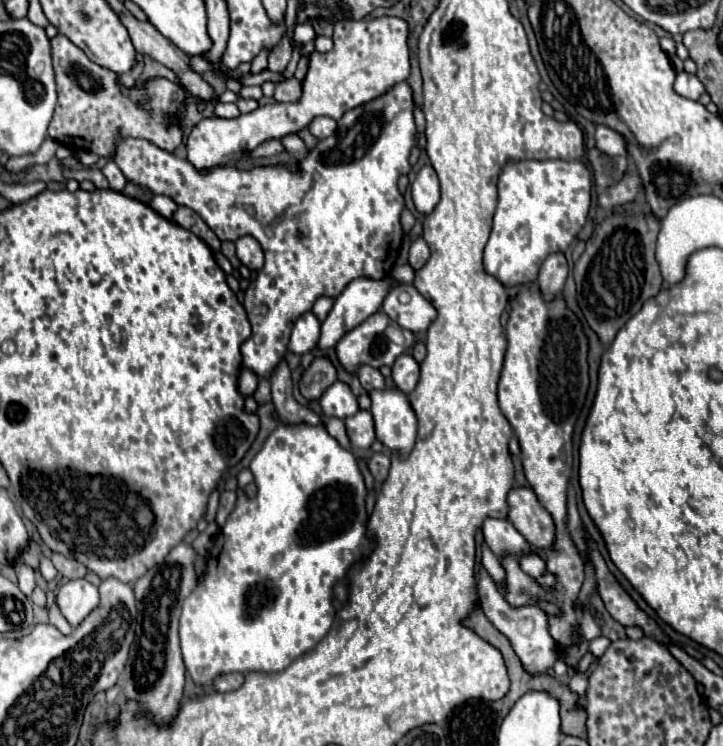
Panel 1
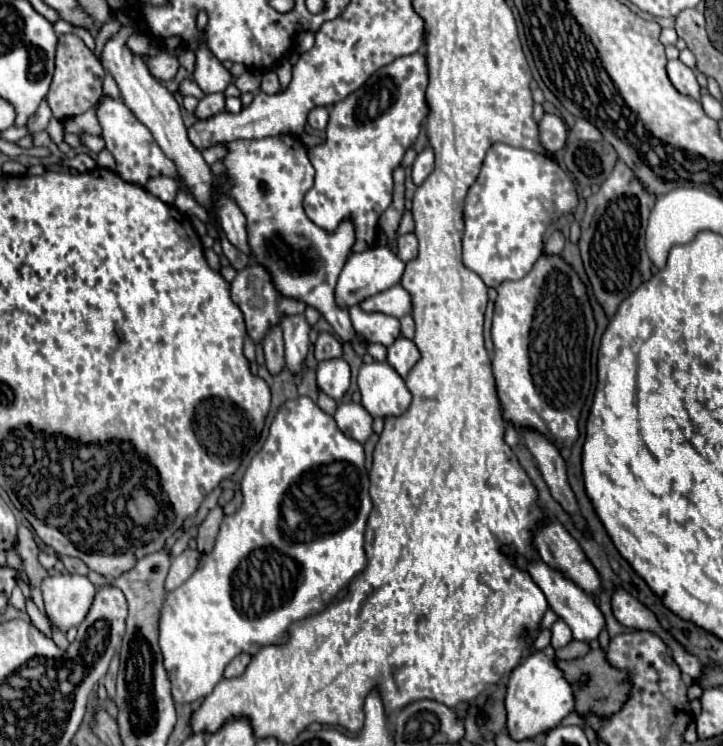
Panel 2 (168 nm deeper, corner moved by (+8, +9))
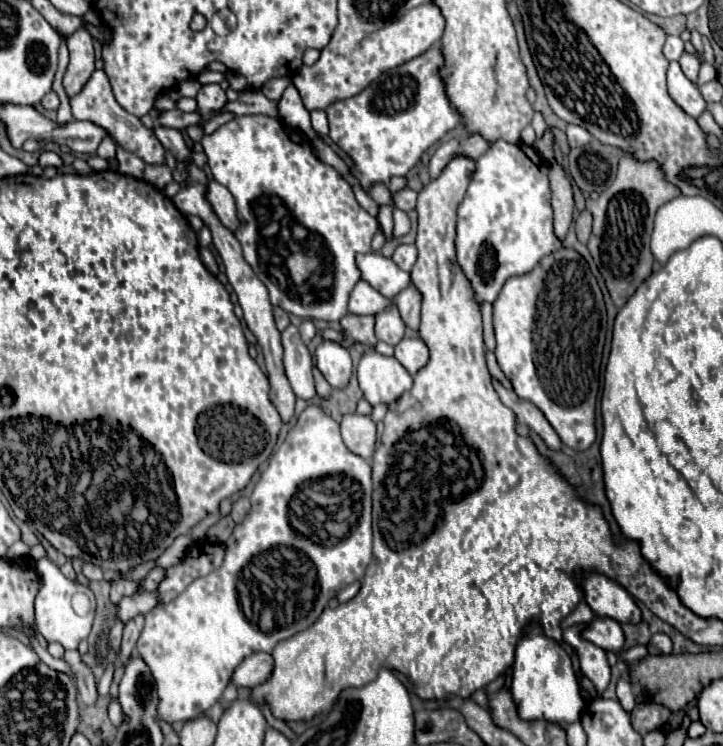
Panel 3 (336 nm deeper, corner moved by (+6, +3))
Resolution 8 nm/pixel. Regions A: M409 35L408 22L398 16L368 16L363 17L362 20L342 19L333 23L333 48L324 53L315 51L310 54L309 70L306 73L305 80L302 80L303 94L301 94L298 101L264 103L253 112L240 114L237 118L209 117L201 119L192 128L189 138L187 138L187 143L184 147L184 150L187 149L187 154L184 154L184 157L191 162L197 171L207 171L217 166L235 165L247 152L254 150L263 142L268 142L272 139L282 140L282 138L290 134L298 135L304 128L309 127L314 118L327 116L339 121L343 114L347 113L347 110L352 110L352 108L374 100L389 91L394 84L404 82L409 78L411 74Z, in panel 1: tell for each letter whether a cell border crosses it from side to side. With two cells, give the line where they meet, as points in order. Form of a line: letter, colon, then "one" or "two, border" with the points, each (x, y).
A: one

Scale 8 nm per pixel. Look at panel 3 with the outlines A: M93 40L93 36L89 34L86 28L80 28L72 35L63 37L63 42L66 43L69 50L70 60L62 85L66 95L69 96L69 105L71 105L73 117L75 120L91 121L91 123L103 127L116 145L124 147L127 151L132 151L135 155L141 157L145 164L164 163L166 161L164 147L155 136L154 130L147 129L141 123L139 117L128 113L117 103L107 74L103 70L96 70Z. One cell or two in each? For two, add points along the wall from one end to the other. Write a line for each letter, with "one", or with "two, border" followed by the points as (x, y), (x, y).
A: two, border (96, 70), (81, 88), (69, 97)

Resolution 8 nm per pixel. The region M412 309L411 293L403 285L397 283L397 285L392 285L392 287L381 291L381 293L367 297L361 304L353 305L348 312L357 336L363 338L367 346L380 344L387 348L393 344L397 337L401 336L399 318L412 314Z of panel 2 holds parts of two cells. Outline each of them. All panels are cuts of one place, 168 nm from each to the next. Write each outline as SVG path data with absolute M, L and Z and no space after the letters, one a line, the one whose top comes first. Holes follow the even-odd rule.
M397 283L397 285L392 285L381 293L367 297L359 304L359 307L369 313L385 313L385 315L399 319L404 315L412 314L413 301L411 293L403 285Z
M359 304L350 307L348 312L357 336L363 338L367 346L380 344L387 348L401 336L400 321L391 315L363 311Z

